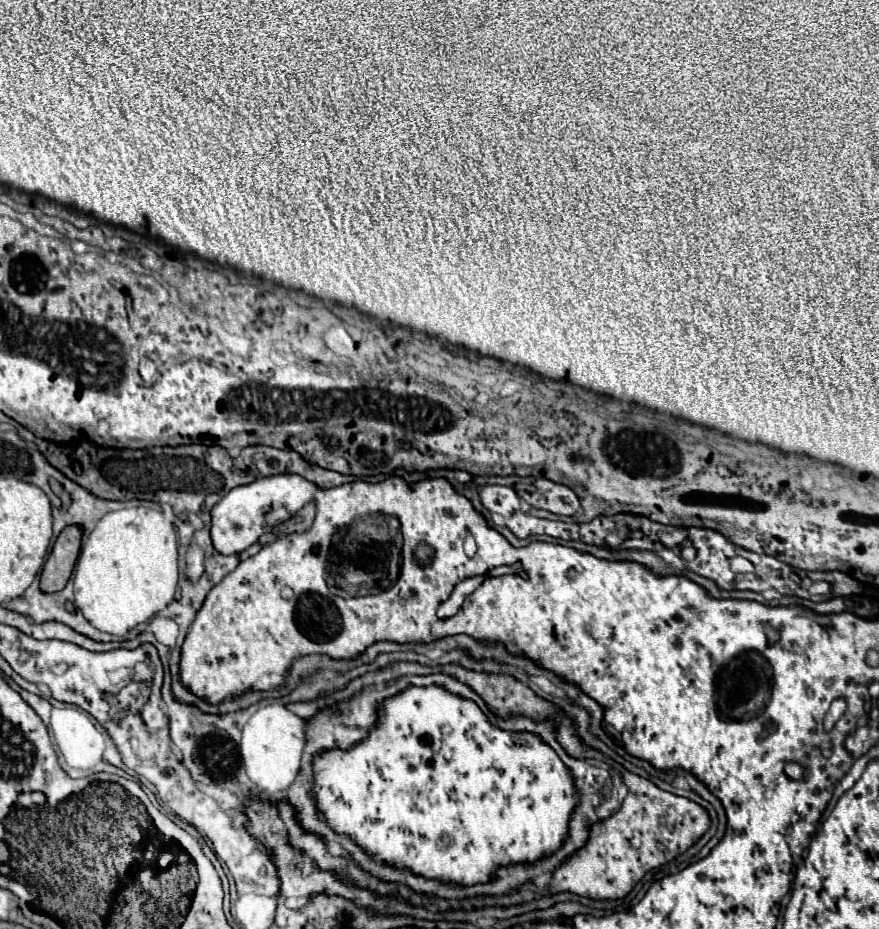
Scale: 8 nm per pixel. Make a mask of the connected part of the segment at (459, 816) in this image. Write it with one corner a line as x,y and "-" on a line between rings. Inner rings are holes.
437,685
425,687
425,689
409,687
397,697
389,699
383,707
377,729
359,747
353,747
351,751
327,751
319,755
315,759
315,793
317,793
317,807
325,815
327,823
337,833
347,833
355,843
365,847
365,851
373,859
391,863
395,867
409,867
413,873
419,873
423,877
453,881
459,885
475,885
475,883
487,881
493,875
497,865
509,865
517,861
535,861
543,855
553,853
565,837
569,815
577,801
573,779
567,767
561,763
561,759
555,755
555,751
549,745
543,745
537,737
529,737
527,733
521,735
521,745
519,745
513,733
495,729
473,701
459,699

